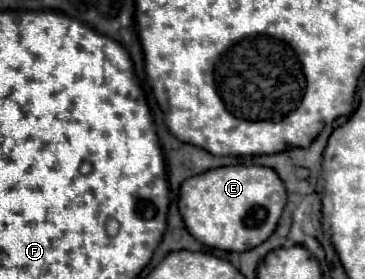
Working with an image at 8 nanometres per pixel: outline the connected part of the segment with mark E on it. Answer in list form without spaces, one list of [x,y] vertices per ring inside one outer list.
[[[231,165],[209,169],[181,185],[179,211],[189,233],[203,245],[223,251],[247,251],[263,243],[277,227],[287,203],[279,175],[269,167]]]

